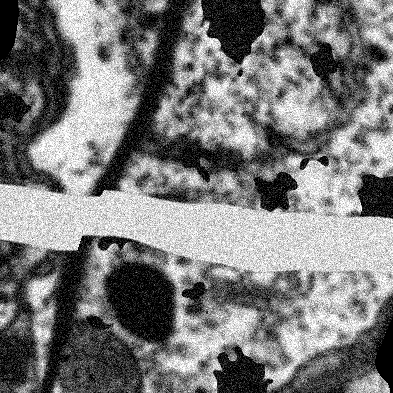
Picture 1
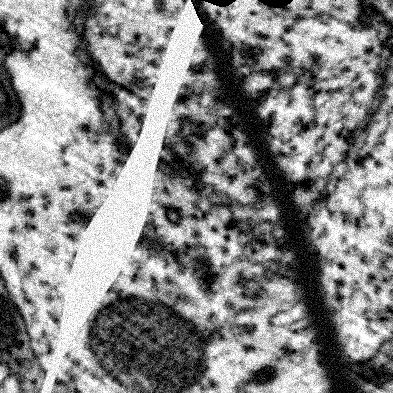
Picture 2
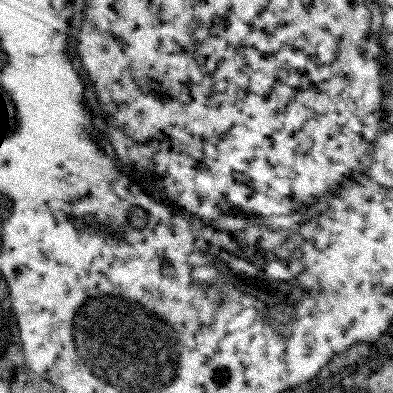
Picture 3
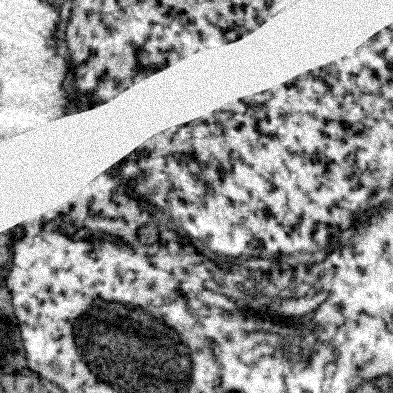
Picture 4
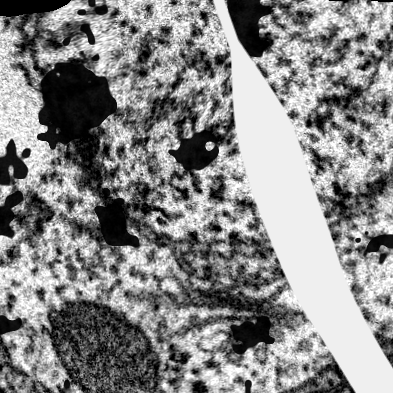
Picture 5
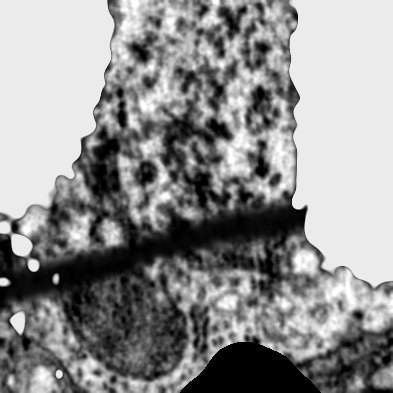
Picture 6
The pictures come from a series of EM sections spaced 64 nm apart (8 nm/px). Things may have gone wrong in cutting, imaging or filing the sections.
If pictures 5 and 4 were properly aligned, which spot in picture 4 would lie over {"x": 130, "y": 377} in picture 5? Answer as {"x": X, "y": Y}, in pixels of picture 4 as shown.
{"x": 164, "y": 370}

